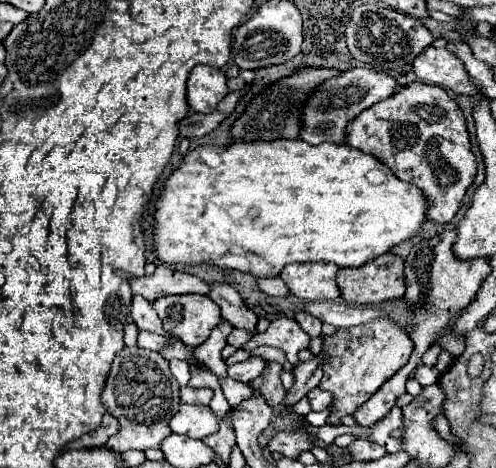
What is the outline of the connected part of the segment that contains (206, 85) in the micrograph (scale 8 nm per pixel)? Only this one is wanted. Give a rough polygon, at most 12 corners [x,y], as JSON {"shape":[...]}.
{"shape":[[195,66],[187,102],[211,112],[227,94],[219,68]]}

